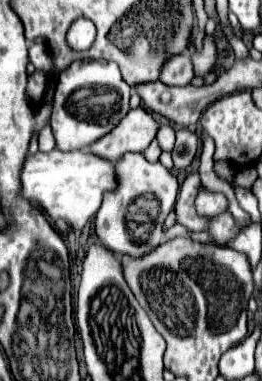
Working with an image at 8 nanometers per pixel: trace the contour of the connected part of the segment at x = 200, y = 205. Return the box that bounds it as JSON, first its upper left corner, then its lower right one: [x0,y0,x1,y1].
[196,188,228,216]

